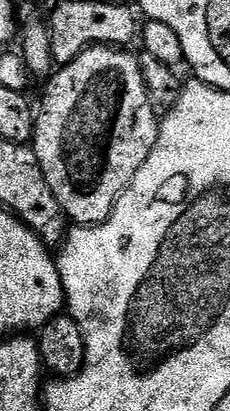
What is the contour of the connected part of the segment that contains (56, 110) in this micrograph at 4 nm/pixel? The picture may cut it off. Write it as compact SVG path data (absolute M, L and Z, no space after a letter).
M92 45L78 59L74 59L68 65L61 65L47 78L48 86L44 89L44 102L38 105L38 112L35 114L36 128L32 134L30 142L31 148L35 149L38 155L38 163L42 167L42 175L46 175L46 183L50 191L58 199L60 209L69 222L75 223L80 227L95 227L100 225L112 213L112 208L116 206L116 200L128 190L129 183L138 175L138 167L146 163L150 151L154 151L154 143L158 143L160 134L160 121L158 120L157 110L152 108L146 83L142 79L142 67L140 66L139 56L124 47L113 47L111 45Z

